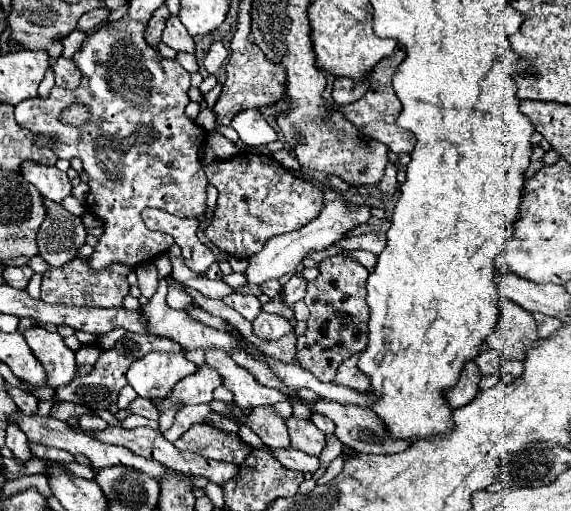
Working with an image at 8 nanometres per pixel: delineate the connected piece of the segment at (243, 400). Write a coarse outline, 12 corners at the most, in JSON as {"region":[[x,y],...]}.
{"region":[[219,348],[205,362],[223,376],[241,410],[287,400],[261,386]]}

